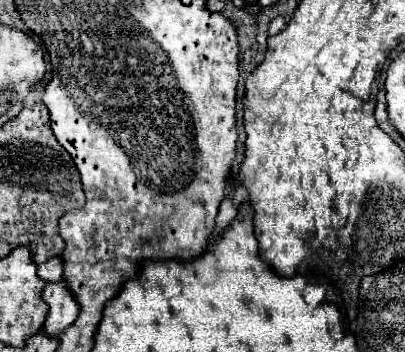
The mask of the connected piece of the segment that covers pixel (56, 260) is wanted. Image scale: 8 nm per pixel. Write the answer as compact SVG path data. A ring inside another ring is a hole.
M55 255L49 261L41 263L37 267L37 273L39 273L39 277L43 277L49 283L51 281L61 281L61 275L63 275L63 259L61 259L61 255Z

